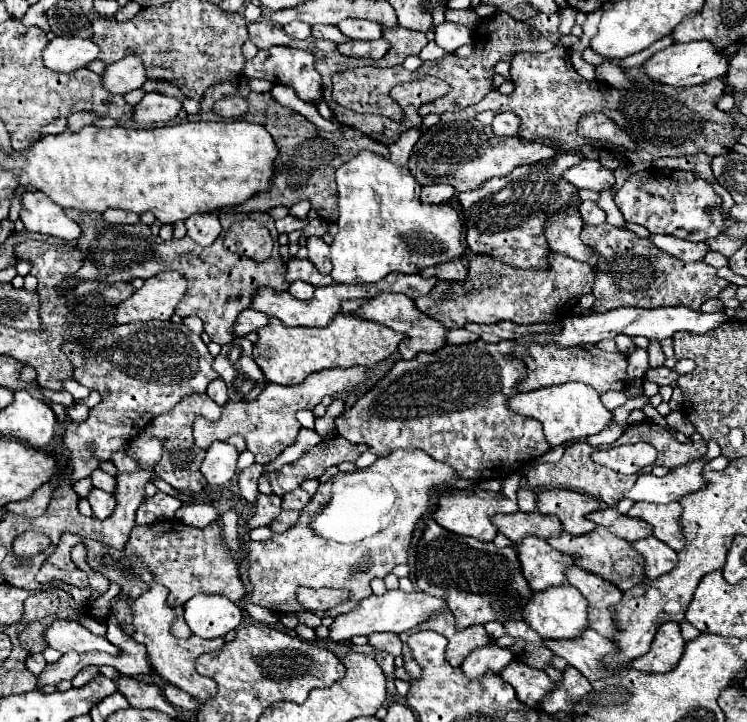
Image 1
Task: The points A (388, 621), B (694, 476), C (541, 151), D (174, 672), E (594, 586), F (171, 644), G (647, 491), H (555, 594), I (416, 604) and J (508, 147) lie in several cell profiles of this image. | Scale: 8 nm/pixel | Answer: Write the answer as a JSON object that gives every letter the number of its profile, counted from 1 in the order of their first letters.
{"A":1,"B":2,"C":3,"D":4,"E":5,"F":4,"G":2,"H":6,"I":1,"J":3}

